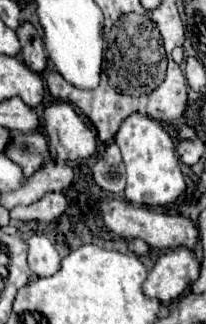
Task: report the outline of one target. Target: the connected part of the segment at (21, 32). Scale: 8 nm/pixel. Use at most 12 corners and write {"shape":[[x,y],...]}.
{"shape":[[33,24],[17,36],[25,66],[41,74],[47,66],[43,40]]}

